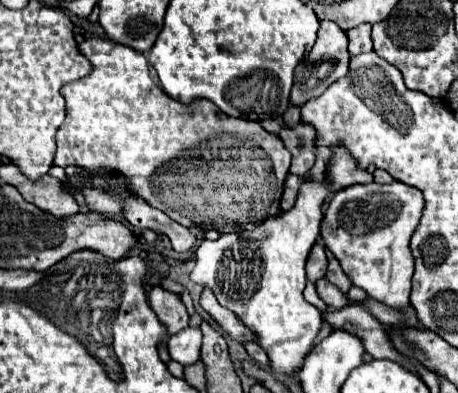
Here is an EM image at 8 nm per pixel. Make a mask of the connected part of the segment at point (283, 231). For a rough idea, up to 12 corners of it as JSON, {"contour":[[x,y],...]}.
{"contour":[[344,145],[326,181],[254,231],[202,241],[190,279],[258,335],[276,373],[302,367],[322,313],[304,263],[332,193],[370,183]]}

